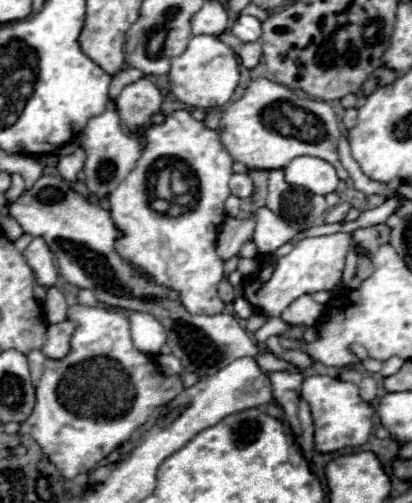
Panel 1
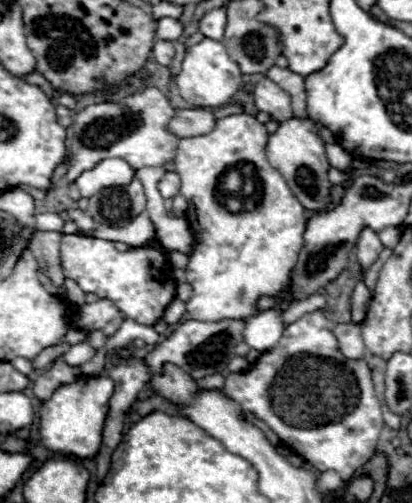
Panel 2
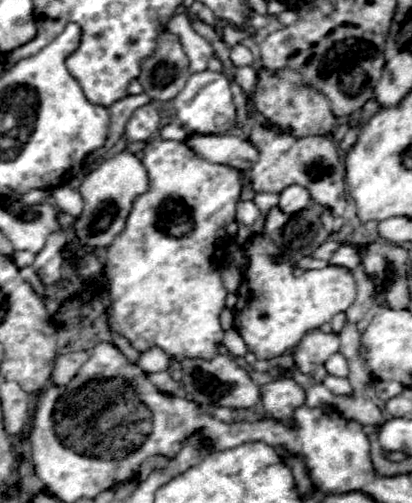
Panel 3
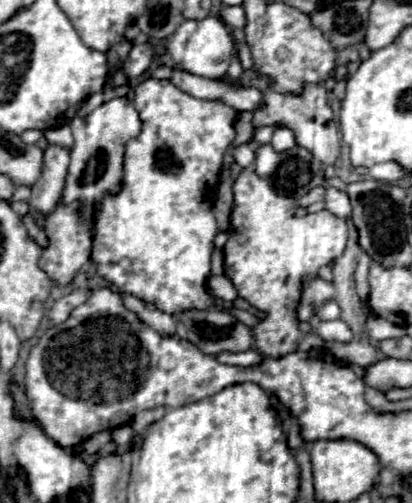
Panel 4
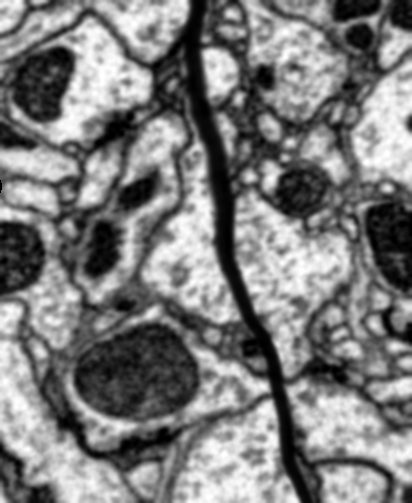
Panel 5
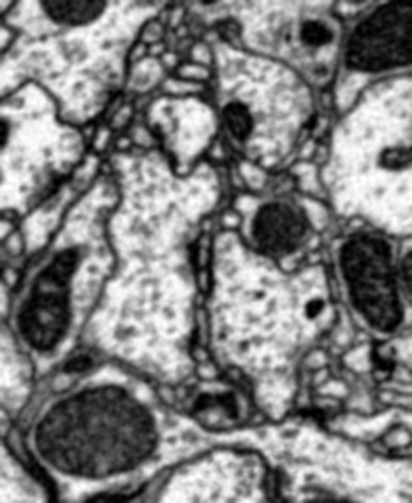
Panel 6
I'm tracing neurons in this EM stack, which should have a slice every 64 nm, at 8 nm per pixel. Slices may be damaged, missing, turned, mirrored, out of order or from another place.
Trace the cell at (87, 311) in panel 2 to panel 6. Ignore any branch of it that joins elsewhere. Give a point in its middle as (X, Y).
(314, 360)

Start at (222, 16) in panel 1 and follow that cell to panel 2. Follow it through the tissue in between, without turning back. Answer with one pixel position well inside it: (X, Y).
(211, 25)

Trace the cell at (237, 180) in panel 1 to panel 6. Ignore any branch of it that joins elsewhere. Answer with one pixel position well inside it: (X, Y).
(230, 219)

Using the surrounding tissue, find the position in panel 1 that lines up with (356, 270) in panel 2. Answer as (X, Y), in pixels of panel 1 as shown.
(55, 270)

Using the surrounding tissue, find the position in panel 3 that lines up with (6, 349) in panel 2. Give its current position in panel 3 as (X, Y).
(407, 376)

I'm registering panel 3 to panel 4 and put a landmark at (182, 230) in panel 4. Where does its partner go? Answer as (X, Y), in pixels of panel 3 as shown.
(188, 289)

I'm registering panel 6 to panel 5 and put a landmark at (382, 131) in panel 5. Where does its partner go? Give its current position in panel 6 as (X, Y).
(352, 167)

